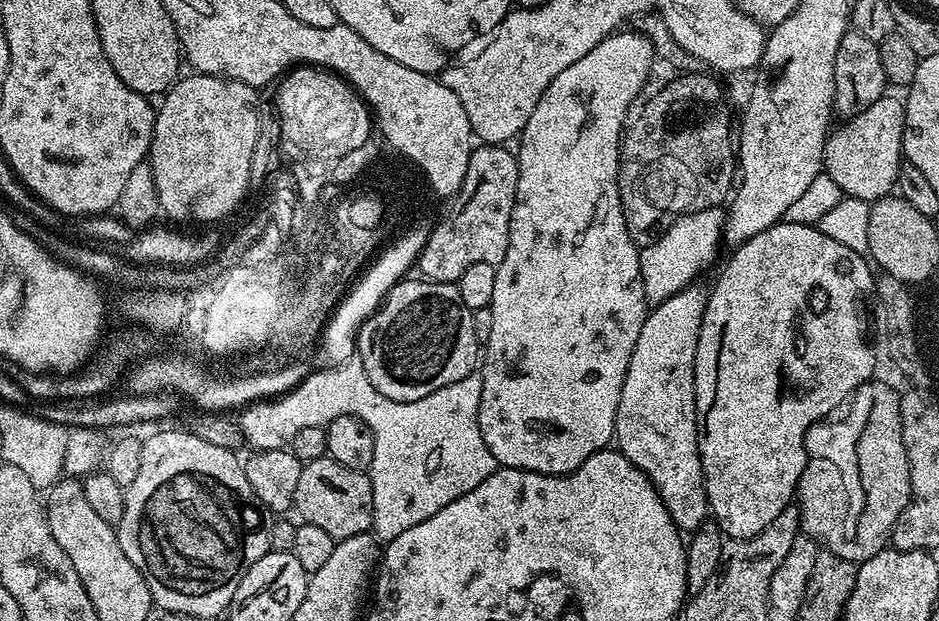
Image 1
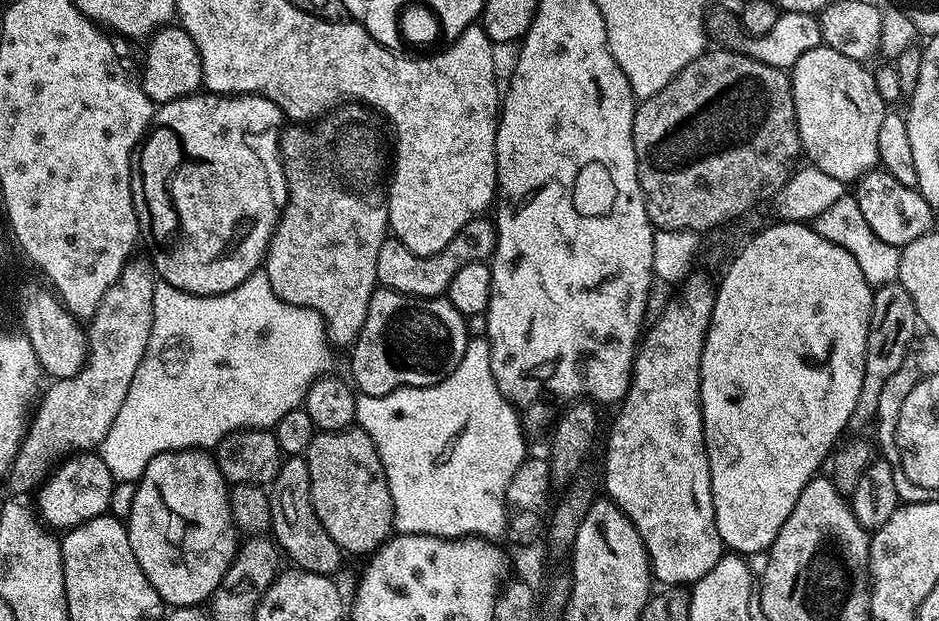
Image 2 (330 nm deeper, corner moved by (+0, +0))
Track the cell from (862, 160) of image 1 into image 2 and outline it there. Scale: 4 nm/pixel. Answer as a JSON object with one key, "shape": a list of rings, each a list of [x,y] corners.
{"shape":[[[821,46],[806,50],[806,54],[802,54],[802,58],[798,58],[798,62],[790,70],[803,155],[812,159],[809,160],[811,167],[830,174],[830,178],[838,178],[846,186],[873,171],[878,164],[878,130],[882,127],[886,105],[882,94],[878,94],[875,75],[864,68],[867,67],[861,61],[851,60],[846,58],[846,54],[838,54],[838,50]]]}

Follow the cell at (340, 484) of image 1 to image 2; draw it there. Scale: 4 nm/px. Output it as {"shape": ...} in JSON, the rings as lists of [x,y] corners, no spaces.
{"shape":[[[359,426],[343,428],[337,432],[317,431],[310,442],[306,459],[310,466],[310,494],[314,502],[314,510],[318,514],[318,522],[326,526],[326,534],[334,538],[334,542],[345,553],[365,552],[371,554],[393,535],[392,495],[386,478],[386,470],[382,466],[382,458],[370,434],[366,434]]]}

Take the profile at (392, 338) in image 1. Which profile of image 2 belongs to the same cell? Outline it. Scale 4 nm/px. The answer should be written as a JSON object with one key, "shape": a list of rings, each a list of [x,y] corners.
{"shape":[[[377,287],[366,310],[366,322],[362,322],[362,330],[350,348],[353,376],[351,379],[365,396],[385,396],[399,388],[434,386],[445,380],[456,369],[458,362],[462,362],[462,354],[469,339],[466,317],[454,310],[447,298],[404,296],[392,288]]]}

